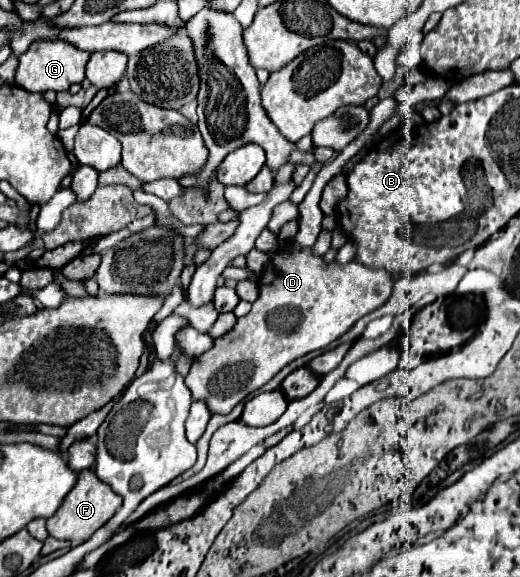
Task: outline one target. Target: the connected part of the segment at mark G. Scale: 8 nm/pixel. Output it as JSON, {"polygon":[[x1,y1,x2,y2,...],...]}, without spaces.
{"polygon":[[36,40,30,48,20,56,20,64,16,70,16,84,28,92,67,91,72,84,81,83,85,79,85,67,91,53,76,48,64,40]]}

